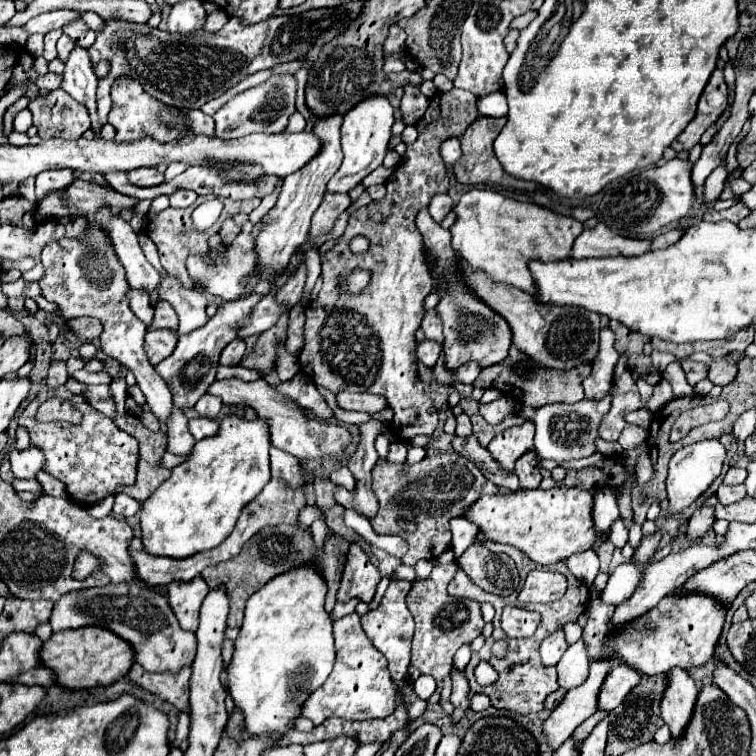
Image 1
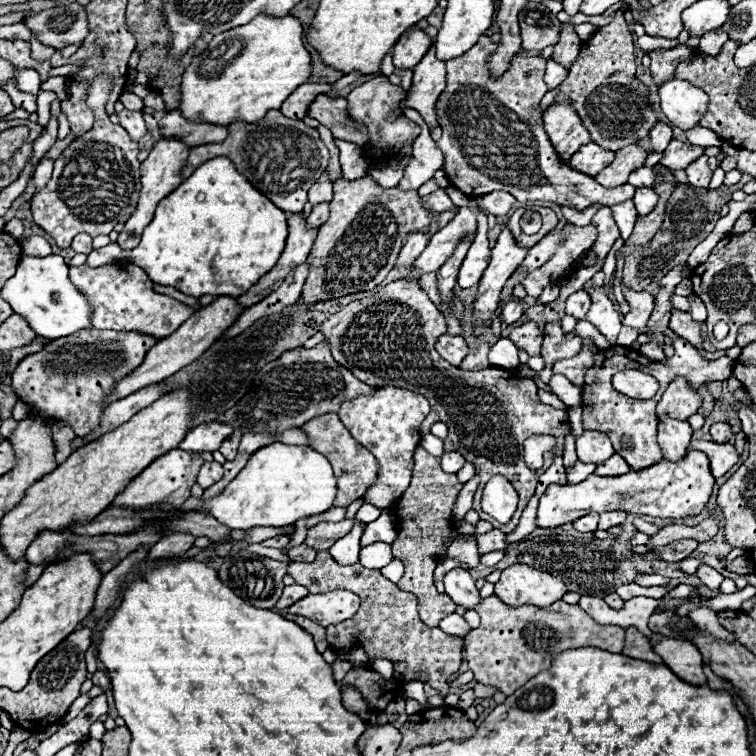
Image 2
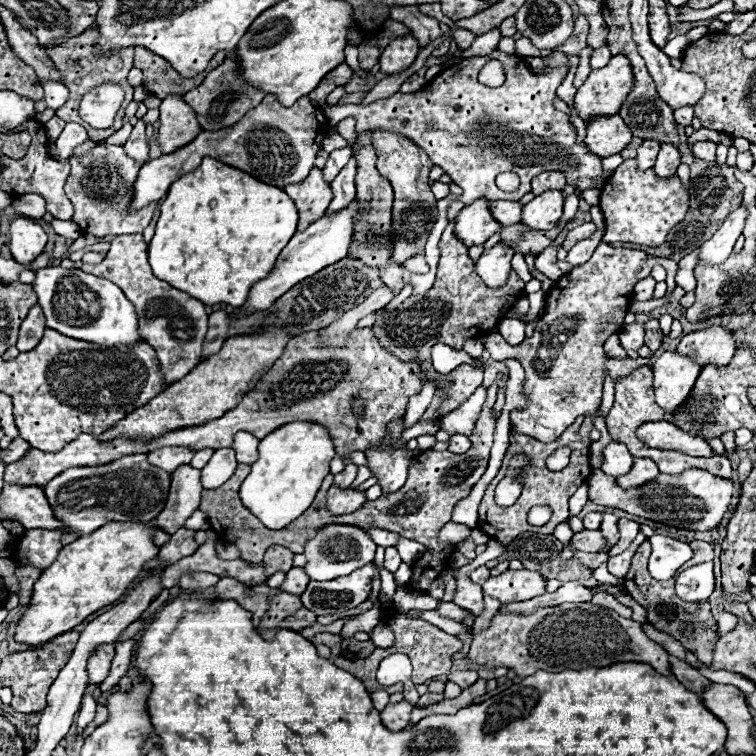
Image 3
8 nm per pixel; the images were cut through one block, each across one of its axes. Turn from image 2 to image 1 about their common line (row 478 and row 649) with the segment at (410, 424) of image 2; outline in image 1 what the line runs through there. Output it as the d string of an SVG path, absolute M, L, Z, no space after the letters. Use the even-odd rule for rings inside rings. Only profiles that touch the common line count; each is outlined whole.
M390 578L388 590L386 590L382 602L378 604L378 608L372 612L366 612L362 616L362 630L366 632L366 636L374 644L374 648L386 656L390 676L394 678L394 682L398 686L402 686L402 680L406 678L406 668L410 664L410 642L412 642L412 634L414 634L414 620L410 618L406 604L406 597L411 586L412 583L408 580Z

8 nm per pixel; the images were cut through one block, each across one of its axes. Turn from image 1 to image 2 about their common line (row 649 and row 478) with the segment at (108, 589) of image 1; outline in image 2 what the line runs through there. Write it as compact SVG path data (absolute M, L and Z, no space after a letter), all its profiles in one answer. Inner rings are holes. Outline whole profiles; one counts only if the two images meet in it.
M174 448L170 454L154 460L148 468L144 468L136 478L132 478L126 488L112 500L112 506L122 508L150 508L152 504L166 504L166 506L182 506L186 498L190 498L190 488L196 484L198 470L202 468L200 454L182 454L182 450Z

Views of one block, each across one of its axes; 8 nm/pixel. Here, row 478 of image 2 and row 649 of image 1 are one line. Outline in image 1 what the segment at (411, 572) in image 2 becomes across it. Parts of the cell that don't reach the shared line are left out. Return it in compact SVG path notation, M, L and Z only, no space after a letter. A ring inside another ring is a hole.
M456 562L434 566L428 578L412 582L412 588L406 598L408 610L414 616L414 624L416 624L414 638L412 638L412 666L418 668L422 674L434 676L438 682L438 692L442 686L442 678L450 674L454 652L462 644L470 644L476 636L480 636L484 628L478 602L454 598L446 592L446 586L450 578L456 574L456 570L458 570Z

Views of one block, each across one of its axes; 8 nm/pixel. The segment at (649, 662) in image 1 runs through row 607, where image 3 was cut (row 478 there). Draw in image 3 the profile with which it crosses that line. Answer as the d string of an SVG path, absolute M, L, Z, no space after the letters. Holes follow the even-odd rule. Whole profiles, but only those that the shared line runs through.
M592 470L588 478L588 498L594 500L596 504L610 506L610 508L620 508L624 512L662 522L674 528L684 528L684 530L694 530L694 532L706 532L716 528L724 514L730 508L732 502L732 492L734 492L734 482L726 478L716 478L708 474L706 470L686 470L684 474L670 476L670 474L660 474L656 480L636 488L636 490L622 490L612 476L606 476L602 470Z

